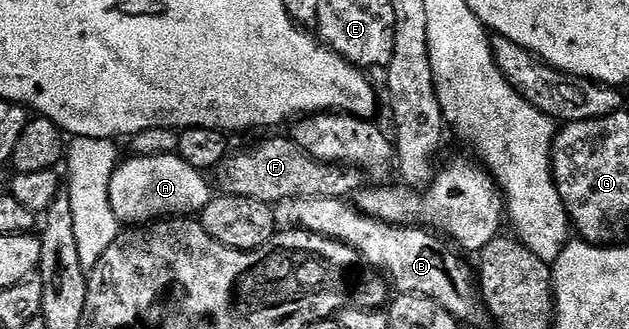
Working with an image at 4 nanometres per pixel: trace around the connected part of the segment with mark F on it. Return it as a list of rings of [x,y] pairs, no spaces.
[[[283,136],[263,140],[236,156],[235,153],[228,155],[217,169],[219,184],[223,187],[220,189],[228,196],[257,198],[257,202],[279,206],[282,200],[294,202],[300,198],[351,198],[364,187],[364,173],[360,169],[342,164],[323,164],[305,150],[301,150],[295,140]]]

